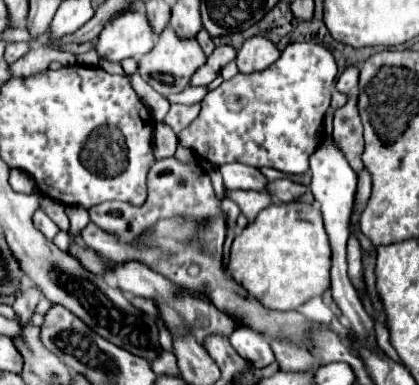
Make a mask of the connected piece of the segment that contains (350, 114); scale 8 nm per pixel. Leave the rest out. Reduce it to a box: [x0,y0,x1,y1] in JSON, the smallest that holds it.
[334,99,364,173]

